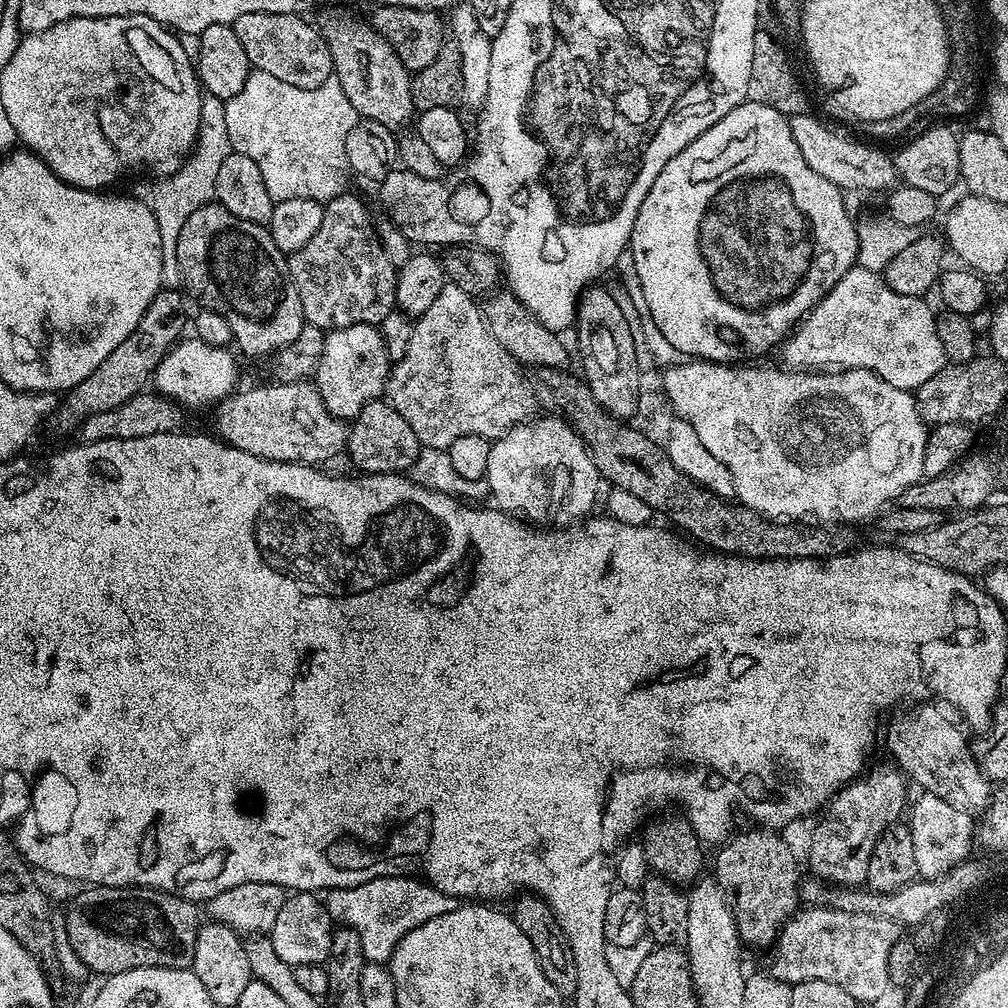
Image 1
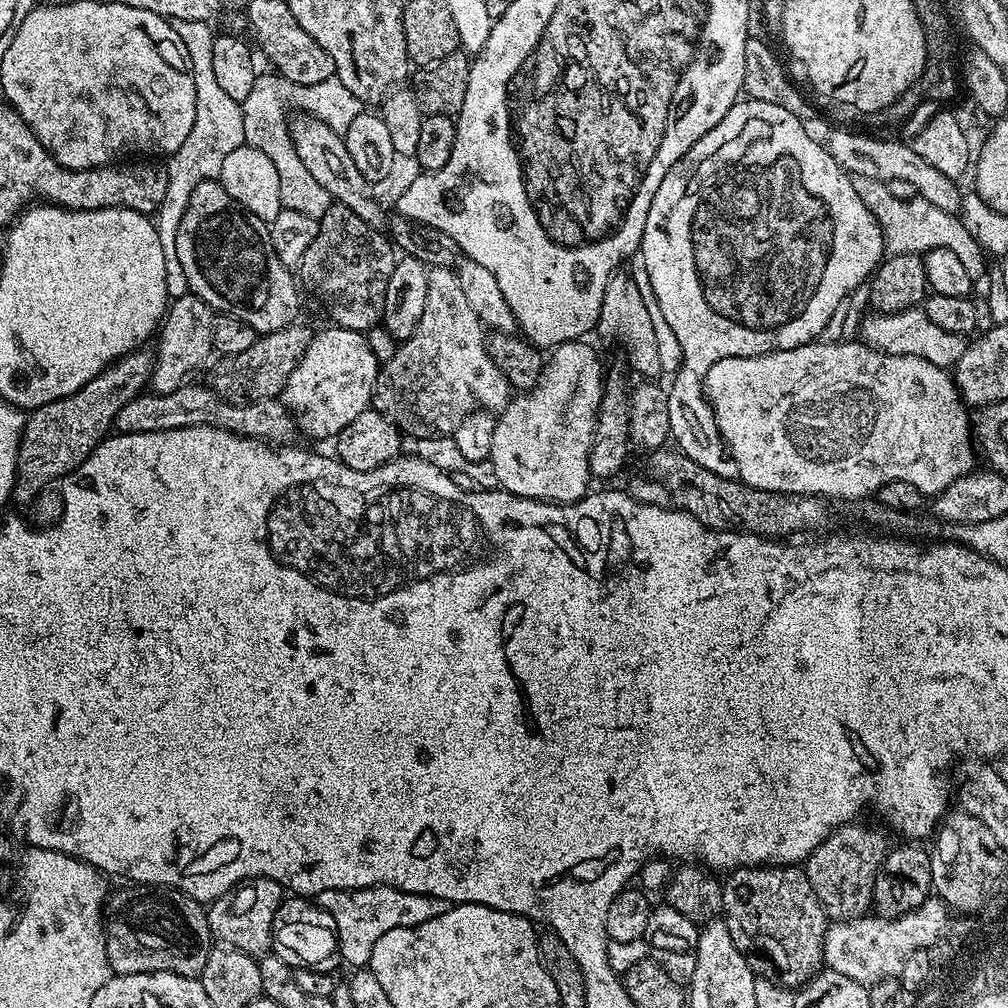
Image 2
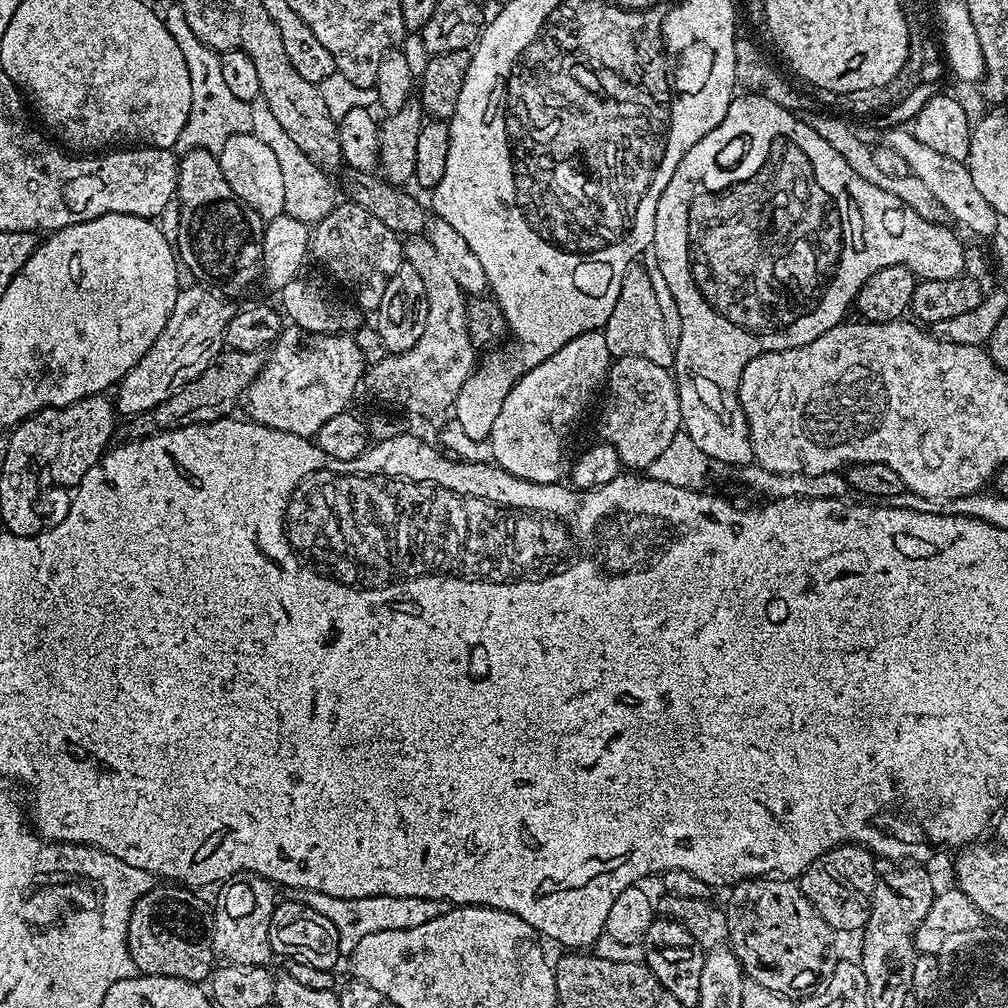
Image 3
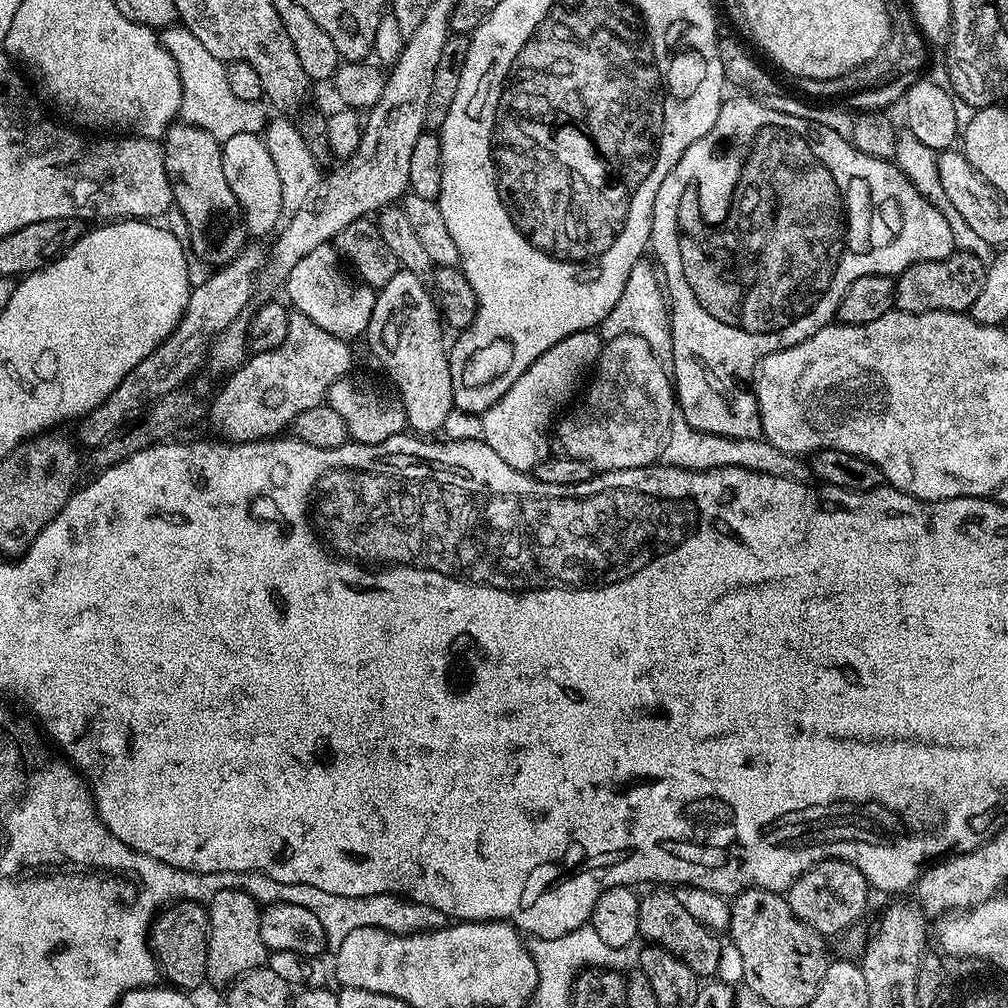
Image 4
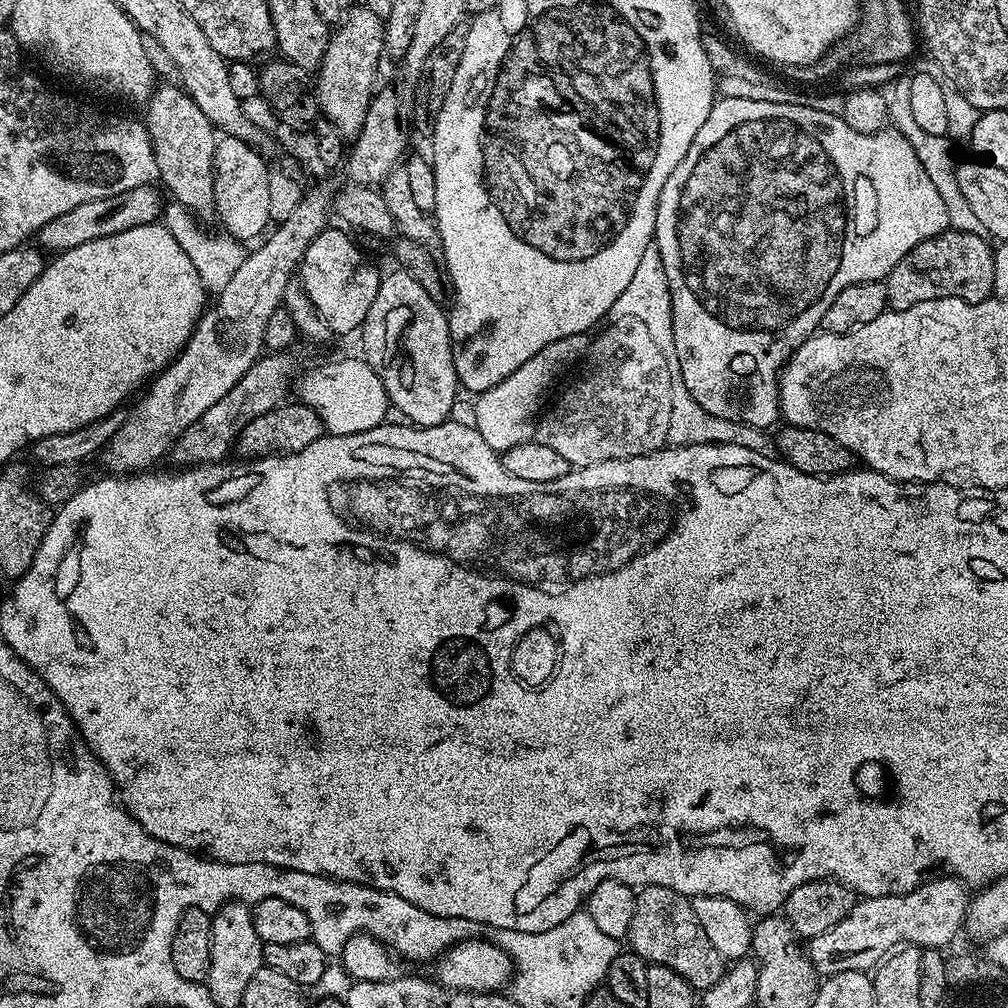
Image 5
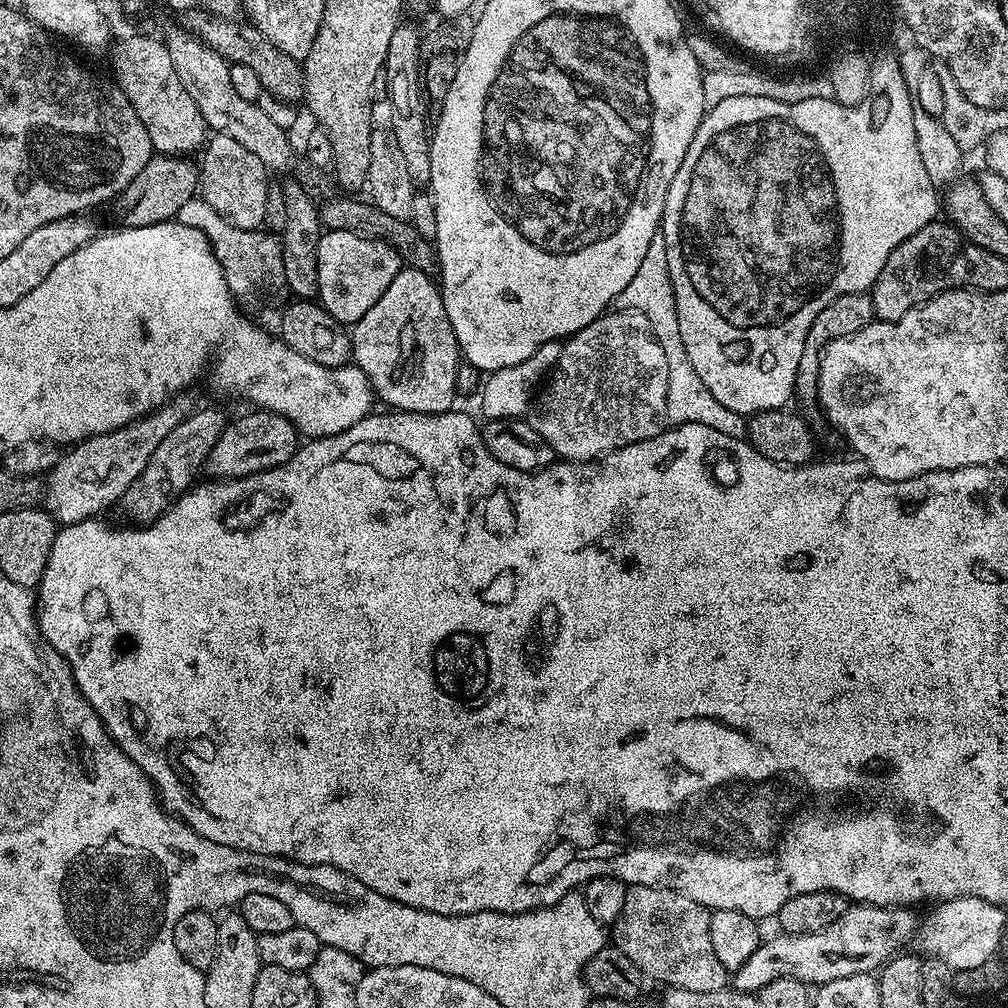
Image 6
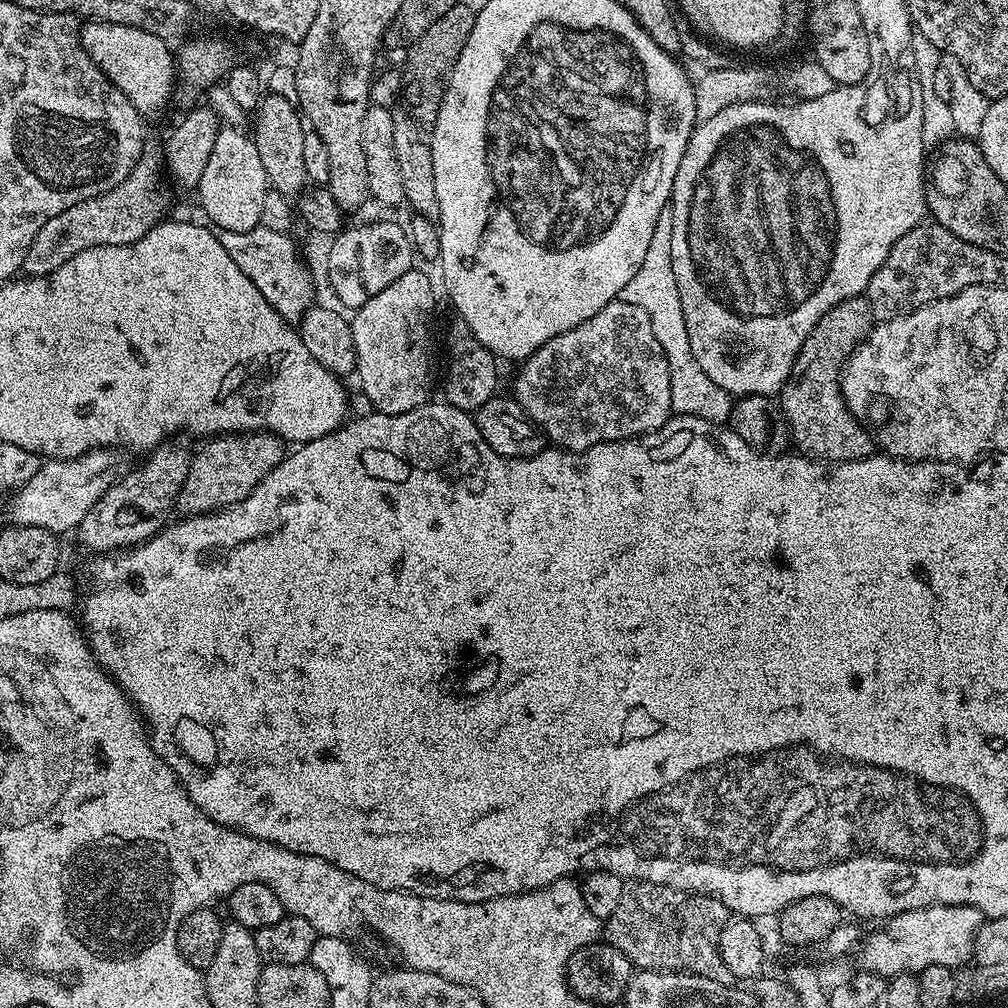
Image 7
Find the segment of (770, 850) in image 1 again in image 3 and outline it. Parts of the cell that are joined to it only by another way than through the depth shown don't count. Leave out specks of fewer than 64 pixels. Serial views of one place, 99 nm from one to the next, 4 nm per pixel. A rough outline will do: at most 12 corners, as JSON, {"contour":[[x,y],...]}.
{"contour":[[788,878],[726,903],[745,977],[789,998],[833,963],[828,923]]}

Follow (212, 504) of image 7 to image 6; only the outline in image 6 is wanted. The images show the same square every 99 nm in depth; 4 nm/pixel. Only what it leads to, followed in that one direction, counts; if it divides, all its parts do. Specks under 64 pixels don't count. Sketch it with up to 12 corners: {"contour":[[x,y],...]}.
{"contour":[[277,412],[224,425],[209,477],[238,480],[290,462],[302,440]]}

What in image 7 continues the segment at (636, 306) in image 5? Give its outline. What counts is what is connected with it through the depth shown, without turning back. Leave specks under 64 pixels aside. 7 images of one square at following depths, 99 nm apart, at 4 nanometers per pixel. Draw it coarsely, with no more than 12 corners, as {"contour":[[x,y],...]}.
{"contour":[[672,210],[619,299],[650,314],[677,416],[727,425],[734,397],[690,350]]}

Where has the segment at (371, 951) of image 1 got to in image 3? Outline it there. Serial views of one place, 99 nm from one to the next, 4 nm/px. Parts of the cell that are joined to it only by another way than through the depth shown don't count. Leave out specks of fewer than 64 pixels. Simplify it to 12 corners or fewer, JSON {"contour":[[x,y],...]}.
{"contour":[[314,890],[301,904],[334,922],[348,950],[378,930],[410,930],[450,907],[446,900]]}

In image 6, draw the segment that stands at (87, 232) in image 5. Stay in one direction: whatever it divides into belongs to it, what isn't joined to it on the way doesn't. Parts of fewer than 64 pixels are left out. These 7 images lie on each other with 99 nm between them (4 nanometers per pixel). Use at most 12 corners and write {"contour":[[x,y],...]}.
{"contour":[[152,155],[114,201],[125,228],[176,219],[197,195],[186,156]]}

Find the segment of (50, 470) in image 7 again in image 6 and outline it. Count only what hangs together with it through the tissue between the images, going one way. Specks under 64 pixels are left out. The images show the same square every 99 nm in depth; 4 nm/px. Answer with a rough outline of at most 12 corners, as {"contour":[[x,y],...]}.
{"contour":[[174,396],[65,451],[43,507],[60,526],[104,514],[193,408]]}

